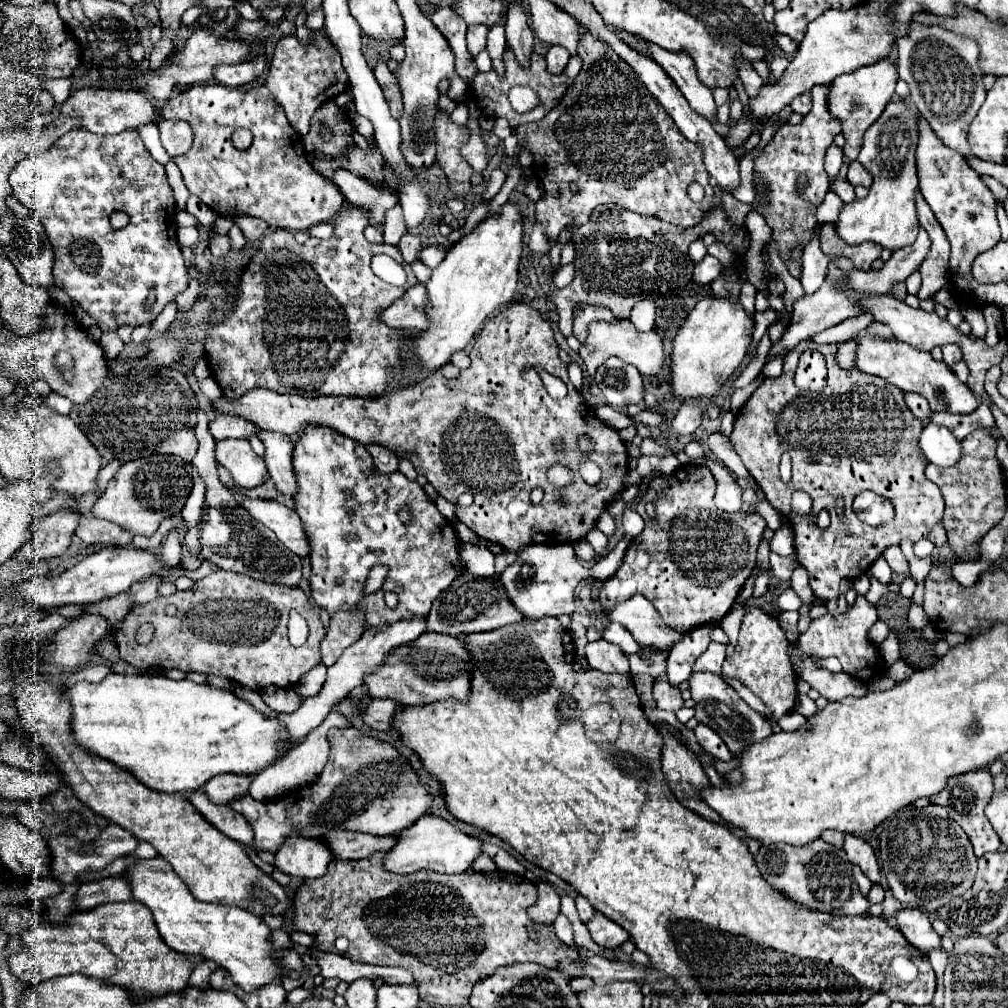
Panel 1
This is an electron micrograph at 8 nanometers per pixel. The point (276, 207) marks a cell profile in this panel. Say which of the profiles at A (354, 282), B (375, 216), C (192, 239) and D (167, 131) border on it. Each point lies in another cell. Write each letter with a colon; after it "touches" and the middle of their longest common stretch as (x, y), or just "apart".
A: touches (284, 229)
B: touches (338, 190)
C: apart
D: touches (191, 128)

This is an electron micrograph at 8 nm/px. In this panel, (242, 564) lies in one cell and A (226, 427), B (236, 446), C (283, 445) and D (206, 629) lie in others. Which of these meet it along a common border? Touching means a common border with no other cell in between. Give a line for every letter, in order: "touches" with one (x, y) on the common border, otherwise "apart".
A: touches (210, 432)
B: touches (214, 453)
C: apart
D: touches (255, 579)

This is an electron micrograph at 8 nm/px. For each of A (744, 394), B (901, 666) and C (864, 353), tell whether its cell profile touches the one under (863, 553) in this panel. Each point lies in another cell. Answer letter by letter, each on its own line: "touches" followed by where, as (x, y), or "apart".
A: touches (750, 396)
B: apart
C: touches (880, 377)

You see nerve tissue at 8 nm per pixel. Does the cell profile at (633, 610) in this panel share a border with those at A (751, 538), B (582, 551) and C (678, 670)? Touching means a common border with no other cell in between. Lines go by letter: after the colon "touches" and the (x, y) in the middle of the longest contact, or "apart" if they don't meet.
A: touches (653, 606)
B: apart
C: touches (676, 642)

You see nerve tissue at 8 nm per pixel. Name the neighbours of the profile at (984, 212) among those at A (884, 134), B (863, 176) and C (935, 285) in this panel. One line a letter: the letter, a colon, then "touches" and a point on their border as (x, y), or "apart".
A: touches (915, 155)
B: apart
C: touches (941, 228)

